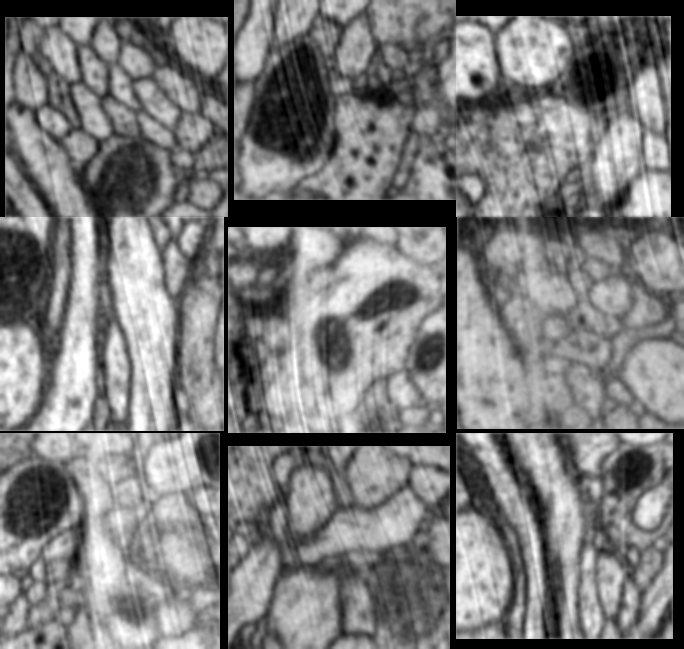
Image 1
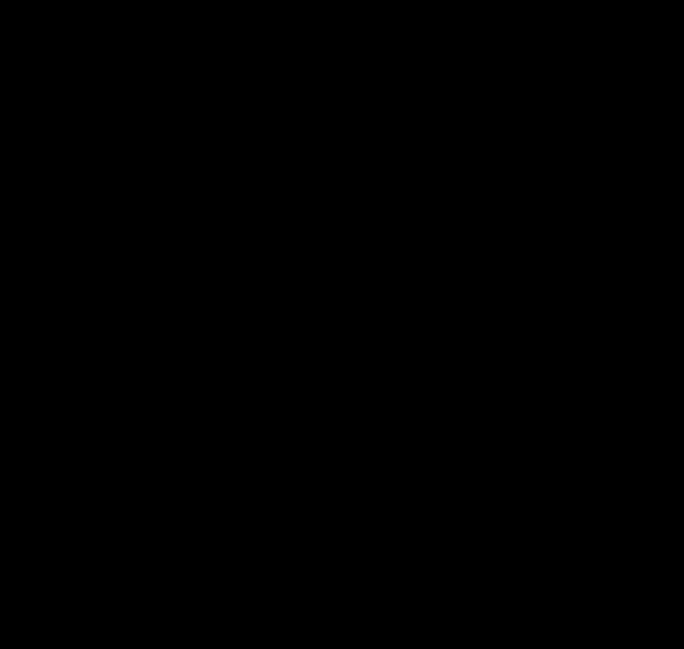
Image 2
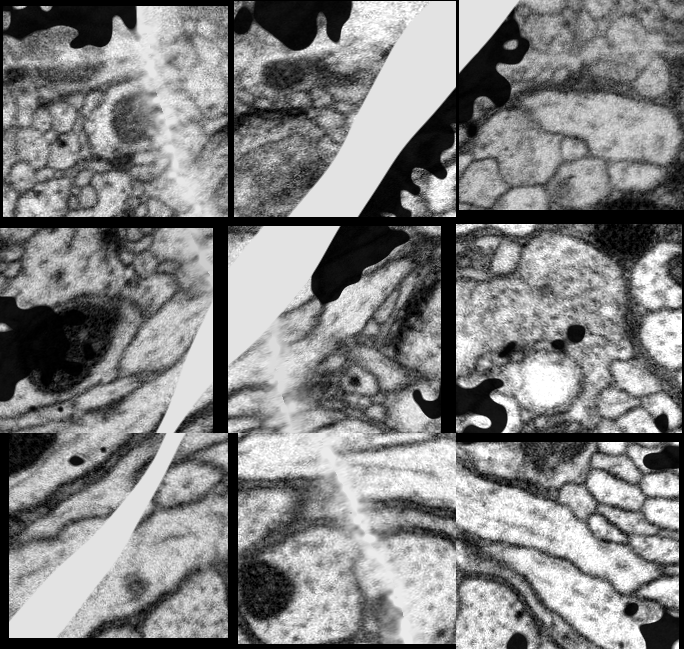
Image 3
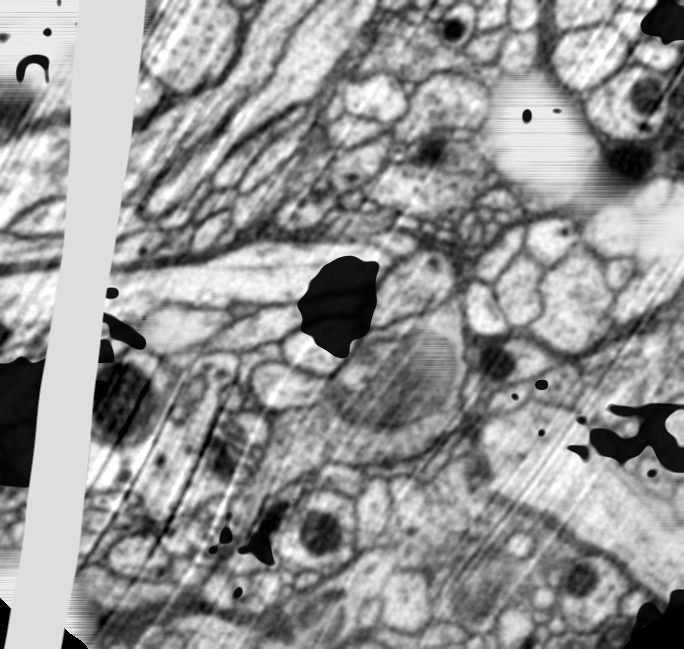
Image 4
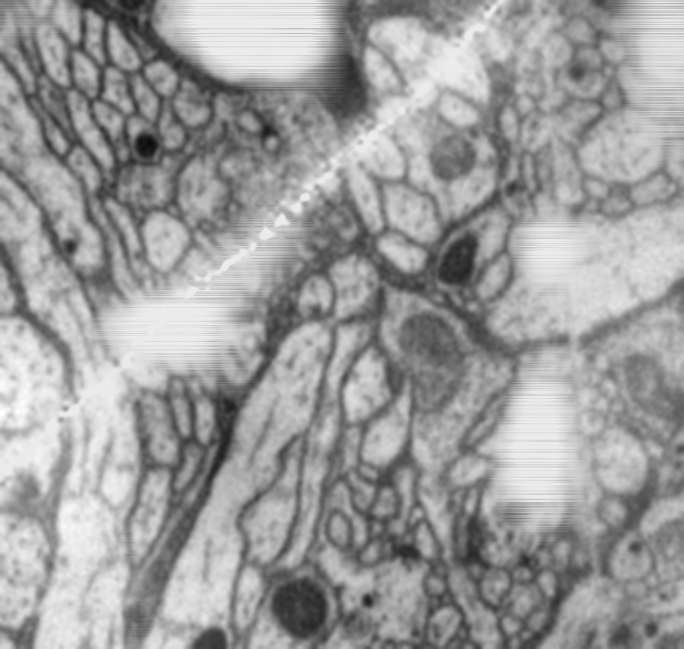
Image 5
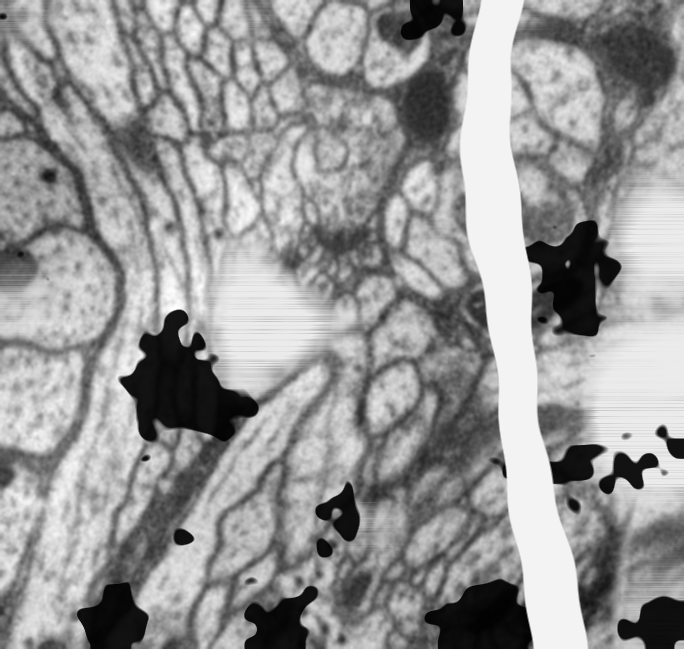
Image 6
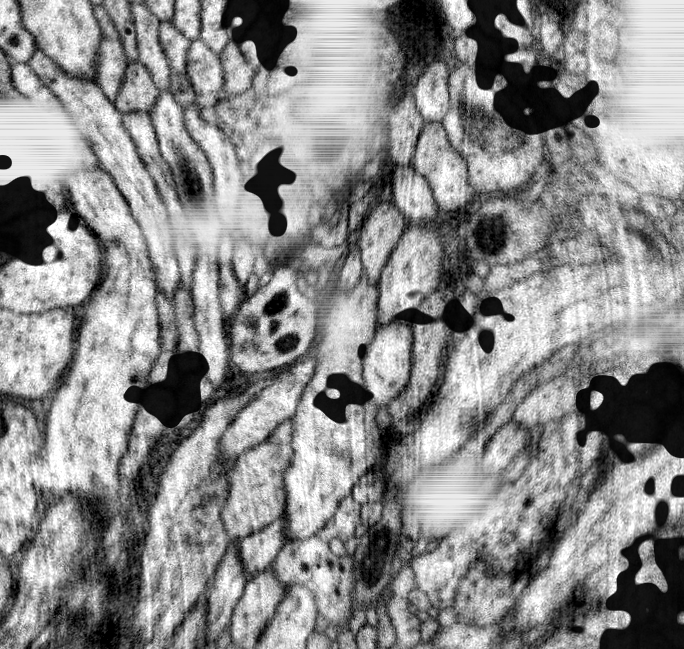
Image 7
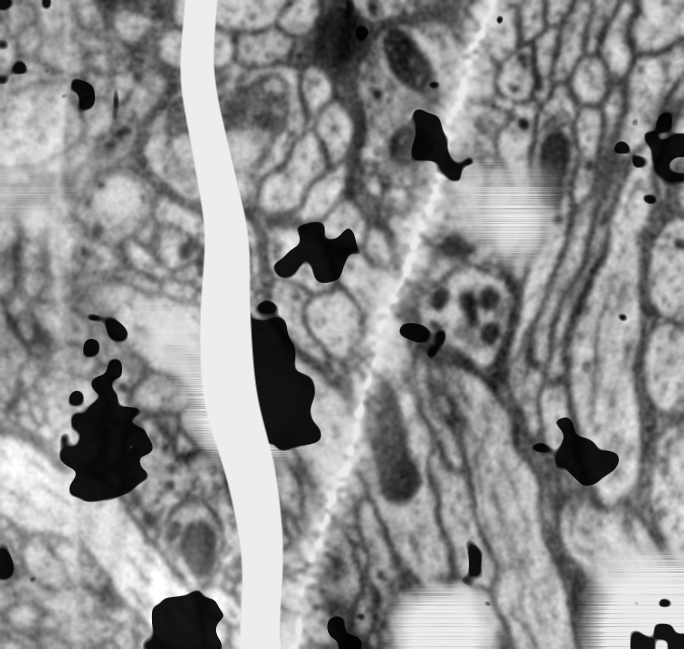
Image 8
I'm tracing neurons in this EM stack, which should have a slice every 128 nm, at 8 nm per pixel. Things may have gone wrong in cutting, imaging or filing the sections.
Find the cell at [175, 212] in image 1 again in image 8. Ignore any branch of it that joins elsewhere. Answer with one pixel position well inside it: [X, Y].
[514, 141]

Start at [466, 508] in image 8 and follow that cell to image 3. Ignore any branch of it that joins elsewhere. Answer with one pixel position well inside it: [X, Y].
[165, 336]

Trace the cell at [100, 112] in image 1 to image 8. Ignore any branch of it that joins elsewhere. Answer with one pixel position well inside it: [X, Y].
[572, 30]

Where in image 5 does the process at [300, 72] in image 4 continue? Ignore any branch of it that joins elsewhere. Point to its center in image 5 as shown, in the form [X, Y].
[10, 130]

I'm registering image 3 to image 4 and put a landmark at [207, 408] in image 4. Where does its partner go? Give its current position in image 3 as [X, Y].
[127, 278]

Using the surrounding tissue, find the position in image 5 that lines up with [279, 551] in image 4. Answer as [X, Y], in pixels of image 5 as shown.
[510, 559]

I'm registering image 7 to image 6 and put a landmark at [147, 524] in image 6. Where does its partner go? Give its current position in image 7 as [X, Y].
[162, 469]

